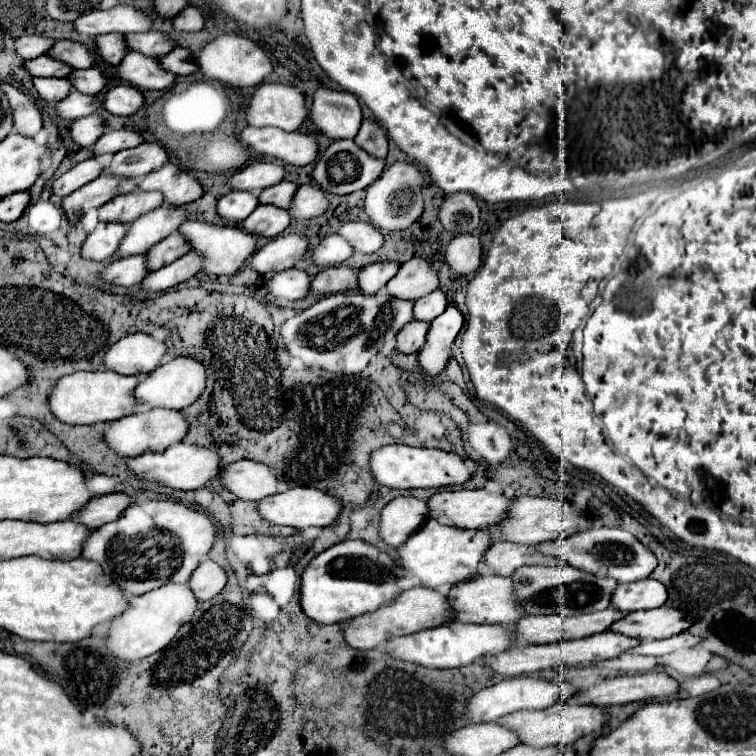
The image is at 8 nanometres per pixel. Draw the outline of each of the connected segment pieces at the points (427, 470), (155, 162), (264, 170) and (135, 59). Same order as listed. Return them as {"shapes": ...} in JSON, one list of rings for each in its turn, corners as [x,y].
{"shapes":[[[[391,444],[375,450],[371,454],[371,472],[375,480],[389,488],[439,488],[465,484],[475,470],[467,466],[467,460],[437,448],[413,448],[403,444]]],[[[143,142],[135,148],[121,150],[113,154],[109,174],[117,176],[147,176],[153,170],[159,170],[167,162],[167,150],[155,142]]],[[[253,162],[241,170],[237,170],[229,184],[233,190],[249,190],[249,192],[261,192],[263,188],[275,186],[283,182],[285,168],[277,162]]],[[[127,52],[119,64],[119,76],[139,90],[169,88],[177,78],[159,64],[159,56],[143,56],[141,52]]]]}

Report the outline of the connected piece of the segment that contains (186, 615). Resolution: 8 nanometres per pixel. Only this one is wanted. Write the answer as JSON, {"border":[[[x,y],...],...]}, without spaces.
{"border":[[[165,584],[153,592],[135,596],[129,610],[109,622],[107,646],[121,660],[139,660],[155,654],[169,644],[169,640],[179,632],[179,626],[191,620],[197,606],[199,600],[195,600],[195,594],[191,594],[187,584]]]}

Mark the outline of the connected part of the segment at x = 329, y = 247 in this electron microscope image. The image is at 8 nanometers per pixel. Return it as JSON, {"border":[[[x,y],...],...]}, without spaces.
{"border":[[[331,234],[313,250],[313,260],[329,268],[335,264],[343,264],[351,254],[353,254],[353,248],[347,244],[347,240],[343,240],[343,236],[339,234]]]}

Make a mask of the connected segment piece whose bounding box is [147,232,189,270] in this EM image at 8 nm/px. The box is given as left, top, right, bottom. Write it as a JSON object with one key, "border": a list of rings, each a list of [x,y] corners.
{"border":[[[173,232],[171,236],[167,236],[165,240],[161,240],[159,244],[155,244],[149,252],[149,268],[151,270],[159,270],[171,262],[175,262],[177,258],[181,258],[183,254],[187,254],[187,240],[183,240],[183,236],[179,236],[179,232]]]}

